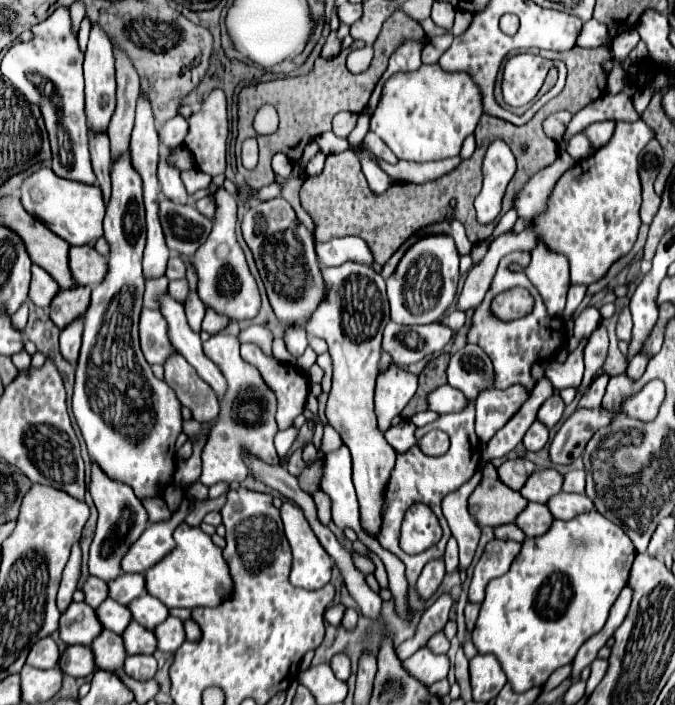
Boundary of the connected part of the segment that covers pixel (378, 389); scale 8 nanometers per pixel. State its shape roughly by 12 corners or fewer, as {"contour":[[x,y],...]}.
{"contour":[[396,362],[378,374],[374,410],[386,432],[418,388]]}

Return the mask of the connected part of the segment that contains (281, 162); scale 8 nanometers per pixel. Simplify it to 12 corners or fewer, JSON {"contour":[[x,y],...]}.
{"contour":[[274,152],[270,162],[276,174],[290,174],[292,162],[282,152]]}

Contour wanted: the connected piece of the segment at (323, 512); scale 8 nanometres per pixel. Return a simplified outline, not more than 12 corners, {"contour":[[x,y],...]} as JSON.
{"contour":[[326,492],[312,494],[320,522],[332,520],[332,500]]}

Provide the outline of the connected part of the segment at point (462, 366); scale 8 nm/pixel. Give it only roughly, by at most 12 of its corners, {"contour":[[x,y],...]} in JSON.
{"contour":[[474,344],[452,354],[448,384],[476,400],[494,388],[488,354]]}

